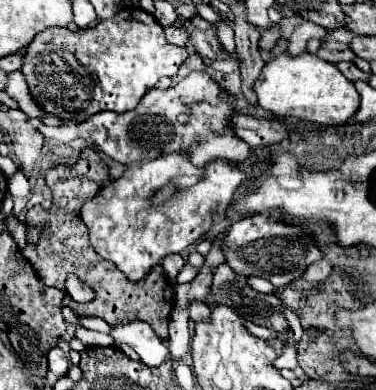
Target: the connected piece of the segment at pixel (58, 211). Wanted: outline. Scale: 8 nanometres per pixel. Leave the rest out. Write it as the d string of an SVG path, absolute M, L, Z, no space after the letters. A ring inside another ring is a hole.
M92 146L82 148L82 154L76 164L60 164L56 168L50 168L44 174L46 186L52 190L52 208L45 210L41 206L31 208L26 214L26 222L32 226L48 224L46 234L40 234L40 240L36 248L26 246L22 250L24 258L32 264L32 268L42 276L42 282L46 286L64 290L66 274L74 272L80 280L90 284L96 292L96 298L88 304L78 304L70 296L64 296L64 306L72 308L80 316L98 316L106 320L110 326L116 322L128 322L128 320L144 320L152 326L152 330L160 338L168 338L168 316L174 308L174 288L168 284L162 266L154 266L148 276L140 282L128 280L112 262L98 256L90 242L88 242L88 228L80 216L80 208L86 200L92 200L100 188L110 180L110 172L106 162L100 158L98 150Z

